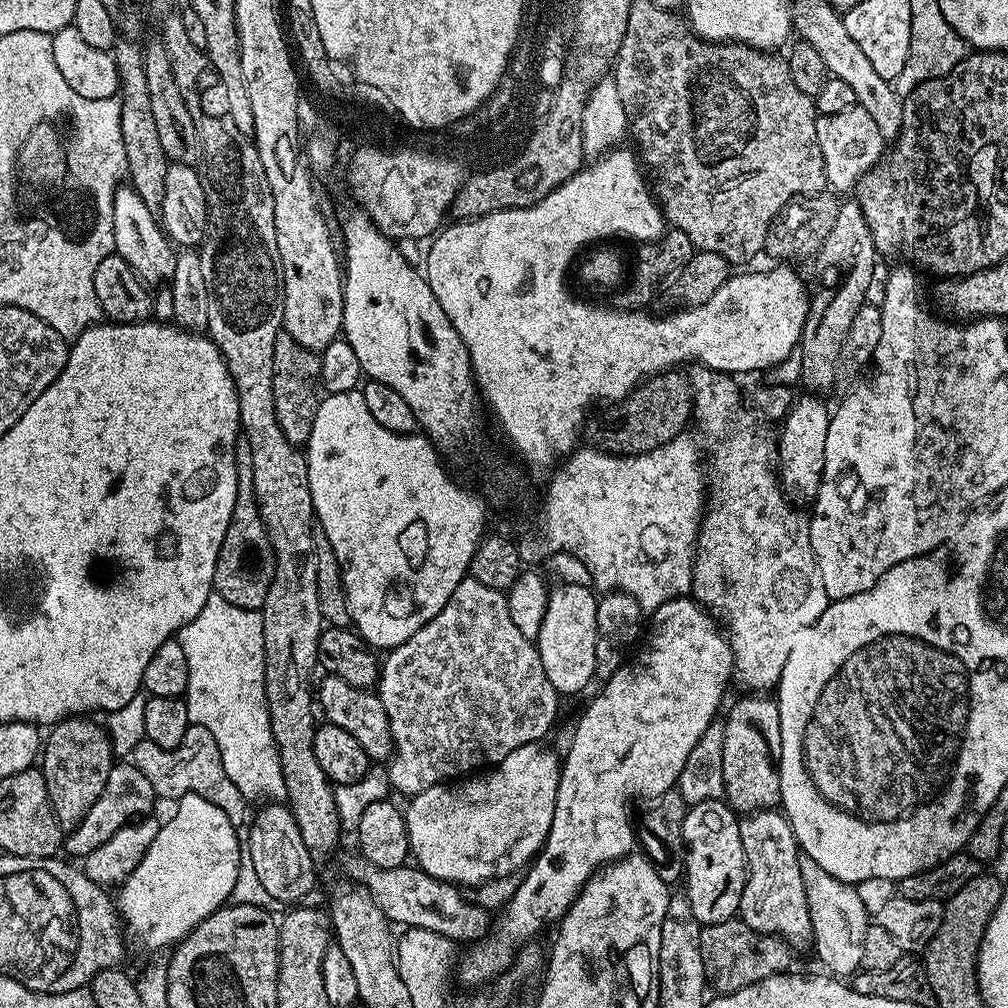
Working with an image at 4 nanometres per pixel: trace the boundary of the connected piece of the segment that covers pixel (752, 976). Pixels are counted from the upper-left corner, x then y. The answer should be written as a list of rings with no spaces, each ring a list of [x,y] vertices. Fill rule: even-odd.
[[[739,918],[703,925],[700,929],[700,949],[704,979],[711,987],[713,984],[715,991],[720,994],[742,990],[759,980],[787,973],[792,964],[793,949],[788,941],[756,932]]]

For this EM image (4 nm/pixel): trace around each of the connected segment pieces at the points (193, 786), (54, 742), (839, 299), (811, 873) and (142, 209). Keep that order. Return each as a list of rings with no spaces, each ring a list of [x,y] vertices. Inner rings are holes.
[[[191,725],[177,748],[159,748],[154,742],[143,739],[131,752],[130,760],[140,768],[150,786],[154,786],[157,797],[164,799],[165,796],[169,802],[175,802],[186,794],[198,794],[206,798],[206,802],[214,802],[214,806],[218,806],[232,824],[244,826],[249,823],[250,801],[238,786],[234,786],[234,782],[230,782],[226,770],[222,770],[222,754],[218,754],[218,742],[214,742],[214,734],[210,734],[210,730]]]
[[[83,715],[69,716],[66,720],[59,720],[47,729],[42,740],[42,771],[46,778],[46,790],[50,794],[50,806],[56,815],[56,821],[61,829],[71,830],[90,814],[90,806],[98,802],[102,790],[106,786],[106,778],[110,778],[110,770],[114,763],[112,742],[103,723],[95,724],[95,719],[85,718]]]
[[[855,198],[843,201],[838,210],[838,218],[831,227],[830,234],[821,246],[818,259],[828,268],[844,268],[844,277],[833,288],[812,292],[808,302],[808,313],[804,319],[804,329],[800,335],[798,351],[801,356],[801,376],[799,383],[812,394],[824,394],[828,387],[836,384],[838,354],[842,354],[842,342],[846,342],[846,330],[854,322],[854,314],[869,299],[872,279],[876,276],[878,253],[866,214]]]
[[[801,855],[800,869],[812,927],[811,943],[816,944],[816,956],[833,977],[851,977],[863,962],[864,939],[870,925],[868,912],[853,885],[826,874],[826,870],[809,856]]]
[[[130,186],[117,187],[113,204],[115,255],[122,257],[145,285],[160,286],[171,281],[178,252],[168,239],[157,213],[146,206]]]

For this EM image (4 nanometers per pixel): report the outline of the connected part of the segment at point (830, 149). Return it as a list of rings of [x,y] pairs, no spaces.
[[[859,106],[850,110],[842,110],[842,114],[817,116],[818,146],[822,150],[824,178],[827,187],[836,194],[851,193],[857,181],[861,179],[875,164],[880,163],[886,152],[886,144],[882,139],[878,126],[870,114]]]

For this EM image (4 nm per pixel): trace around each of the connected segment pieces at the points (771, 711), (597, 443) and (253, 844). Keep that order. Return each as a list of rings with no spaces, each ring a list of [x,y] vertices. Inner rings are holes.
[[[748,694],[728,716],[723,717],[725,741],[722,743],[722,767],[725,778],[723,799],[738,814],[772,810],[780,799],[780,705],[764,694]]]
[[[669,370],[666,372],[660,372],[657,376],[649,376],[643,382],[636,385],[635,388],[632,389],[632,393],[629,396],[625,396],[623,400],[613,403],[611,405],[612,408],[608,413],[605,414],[604,417],[601,418],[600,424],[592,424],[589,423],[586,428],[586,436],[588,432],[588,440],[587,443],[591,445],[593,448],[600,449],[601,452],[610,452],[613,456],[641,456],[642,454],[646,454],[650,450],[658,450],[658,446],[666,446],[666,442],[670,442],[674,437],[681,435],[685,431],[684,428],[688,424],[688,419],[691,421],[694,416],[694,409],[692,406],[692,382],[691,379],[687,375],[683,376],[683,371],[680,370]]]
[[[268,802],[260,813],[253,815],[246,836],[246,860],[252,863],[252,872],[260,888],[272,900],[283,906],[292,906],[312,892],[316,884],[314,853],[302,842],[298,822],[292,809],[284,802]],[[252,828],[252,829],[251,829]]]

